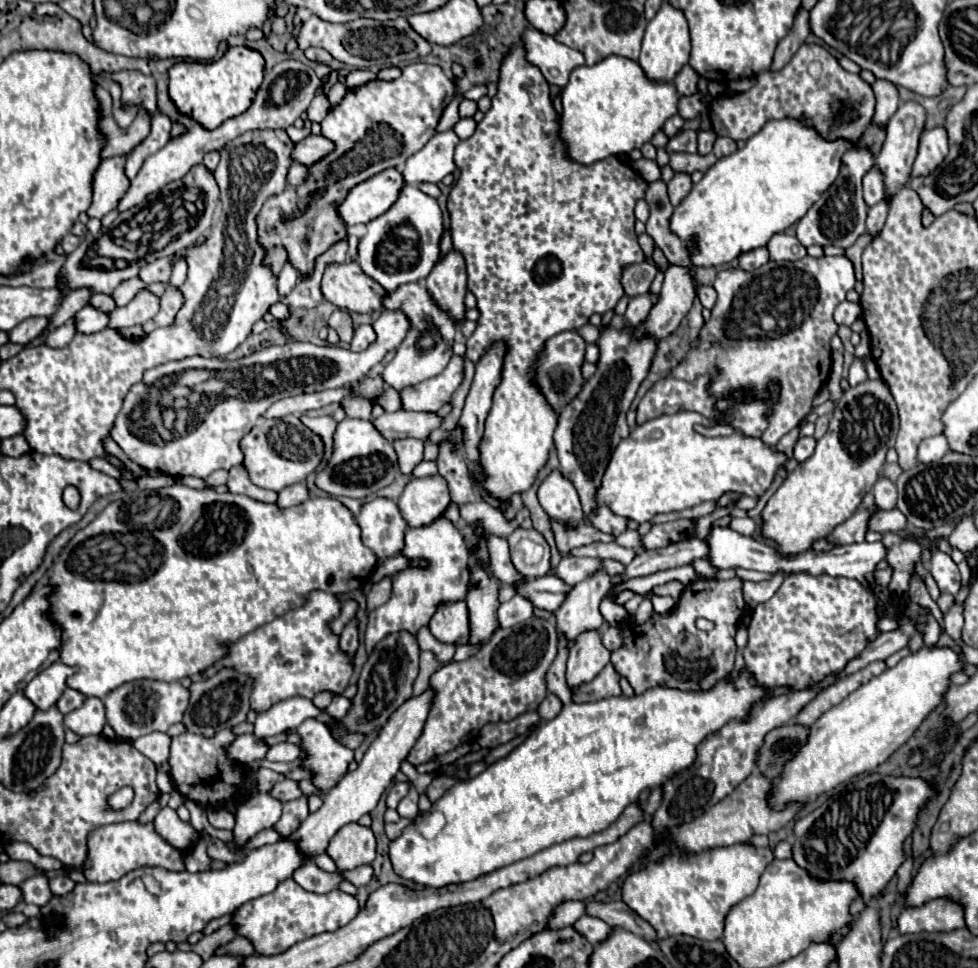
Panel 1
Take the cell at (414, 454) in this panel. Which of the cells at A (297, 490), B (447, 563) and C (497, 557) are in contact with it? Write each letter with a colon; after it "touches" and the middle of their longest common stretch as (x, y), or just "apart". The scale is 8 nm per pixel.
A: apart
B: apart
C: apart

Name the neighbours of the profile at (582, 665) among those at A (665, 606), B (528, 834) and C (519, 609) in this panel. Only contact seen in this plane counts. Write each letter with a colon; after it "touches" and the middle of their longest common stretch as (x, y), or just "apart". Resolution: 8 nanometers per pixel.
A: apart
B: touches (565, 668)
C: apart

